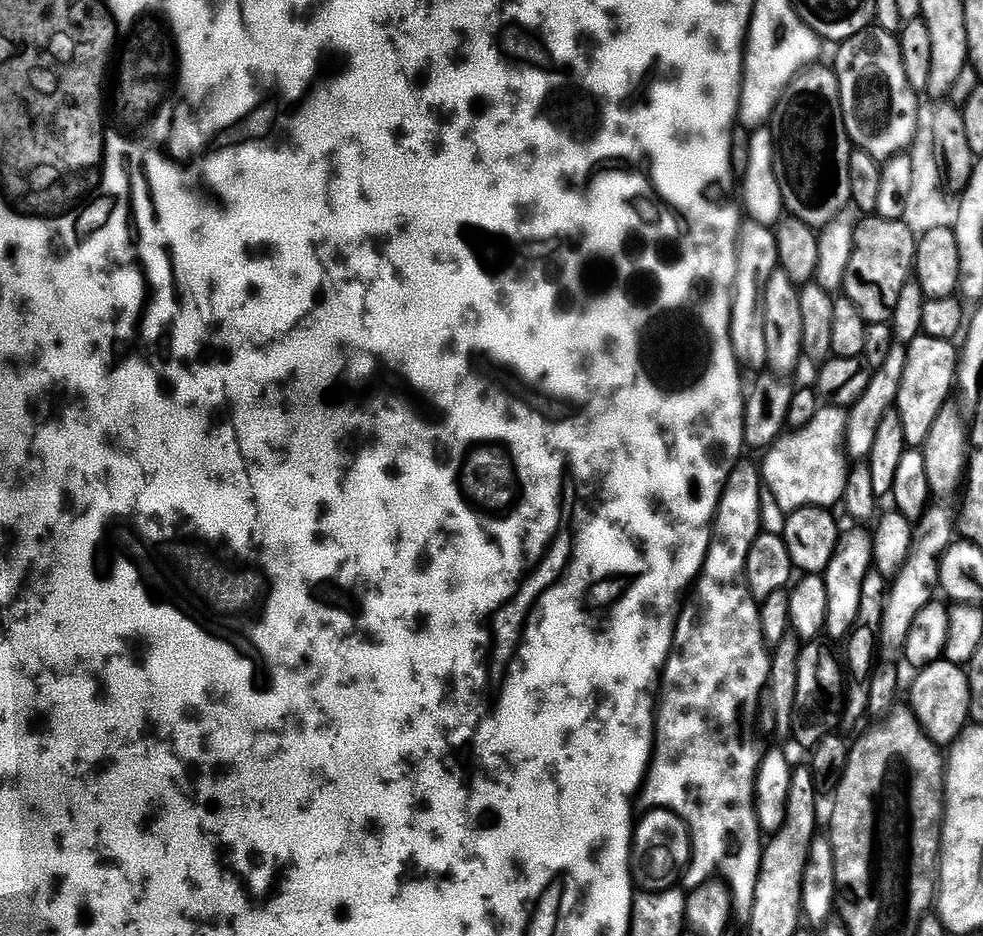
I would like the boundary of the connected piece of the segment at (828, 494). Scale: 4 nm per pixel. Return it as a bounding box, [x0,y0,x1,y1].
[760,404,848,513]

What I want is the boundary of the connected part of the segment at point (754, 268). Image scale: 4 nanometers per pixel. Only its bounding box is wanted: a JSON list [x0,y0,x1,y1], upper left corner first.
[732,222,780,365]

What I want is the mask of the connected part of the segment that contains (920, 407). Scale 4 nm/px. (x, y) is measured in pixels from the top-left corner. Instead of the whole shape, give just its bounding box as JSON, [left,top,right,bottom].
[895,335,958,450]

